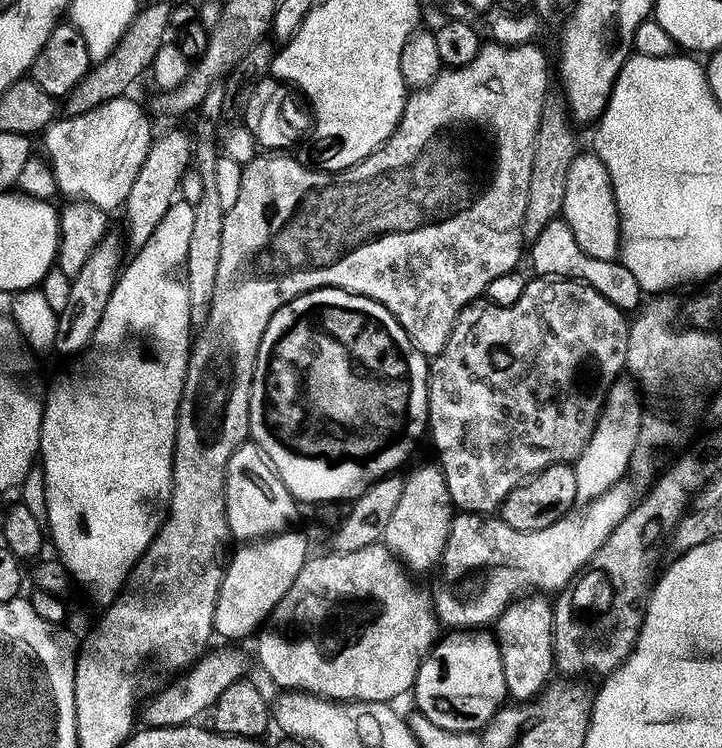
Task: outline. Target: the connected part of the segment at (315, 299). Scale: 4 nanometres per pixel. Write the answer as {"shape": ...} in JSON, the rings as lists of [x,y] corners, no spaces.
{"shape":[[[316,288],[313,292],[303,292],[301,296],[295,296],[289,304],[273,314],[266,326],[266,334],[262,334],[262,342],[256,355],[254,382],[250,390],[248,430],[251,439],[264,453],[280,481],[297,501],[343,501],[343,496],[351,497],[361,486],[399,469],[396,467],[411,454],[416,439],[422,434],[425,435],[428,427],[428,366],[429,361],[412,345],[412,339],[406,334],[406,330],[402,330],[394,314],[386,310],[386,306],[341,288]]]}

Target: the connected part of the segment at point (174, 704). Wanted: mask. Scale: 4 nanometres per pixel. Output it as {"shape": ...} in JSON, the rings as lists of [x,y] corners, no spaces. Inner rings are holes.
{"shape":[[[213,647],[211,650],[205,652],[183,674],[177,675],[171,682],[165,683],[159,689],[161,692],[145,708],[143,705],[143,723],[149,728],[193,723],[197,718],[200,718],[203,712],[205,715],[211,709],[212,703],[216,701],[218,694],[222,694],[222,690],[226,690],[226,686],[245,679],[249,675],[247,658],[236,649],[239,647],[224,647],[228,648]]]}

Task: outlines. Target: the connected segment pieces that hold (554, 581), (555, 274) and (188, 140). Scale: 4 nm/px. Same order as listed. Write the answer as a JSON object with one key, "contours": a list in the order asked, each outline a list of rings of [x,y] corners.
{"contours":[[[[624,482],[613,485],[606,494],[587,501],[579,509],[580,516],[566,515],[554,522],[554,526],[546,526],[546,530],[523,532],[506,526],[499,518],[453,515],[448,540],[438,561],[440,573],[436,576],[436,589],[430,592],[437,621],[441,625],[449,624],[452,630],[488,626],[517,594],[533,590],[540,594],[555,594],[565,588],[588,567],[602,542],[610,538],[614,526],[618,526],[632,508],[633,501],[628,500],[626,485]]],[[[563,218],[554,219],[548,226],[543,227],[542,234],[531,240],[530,252],[531,248],[532,268],[537,272],[537,277],[578,280],[598,290],[602,298],[614,302],[614,306],[618,306],[626,314],[635,313],[641,307],[642,293],[634,274],[630,274],[630,270],[626,270],[626,266],[621,264],[619,259],[590,258],[590,254],[586,254],[586,250],[582,250],[582,246],[574,242],[574,234],[570,234],[570,226],[566,226]]],[[[164,132],[155,137],[150,146],[150,150],[146,154],[146,162],[142,162],[142,170],[138,170],[138,178],[134,178],[134,186],[130,186],[130,194],[124,199],[122,205],[122,213],[124,212],[124,220],[128,223],[128,240],[126,236],[126,244],[129,249],[135,250],[146,246],[146,242],[150,242],[150,234],[154,234],[154,230],[158,230],[158,222],[162,222],[162,218],[166,218],[166,210],[170,210],[170,206],[177,199],[180,191],[180,180],[183,174],[190,168],[194,160],[194,140],[191,135],[188,136],[184,132]]]]}

